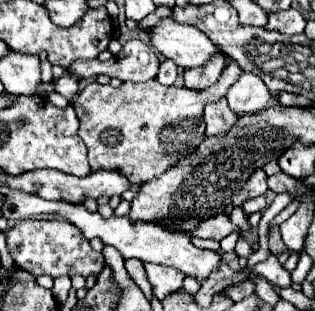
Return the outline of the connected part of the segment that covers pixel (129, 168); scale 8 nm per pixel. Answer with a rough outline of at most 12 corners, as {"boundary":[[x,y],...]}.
{"boundary":[[96,81],[74,103],[92,171],[136,185],[204,139],[204,91]]}

